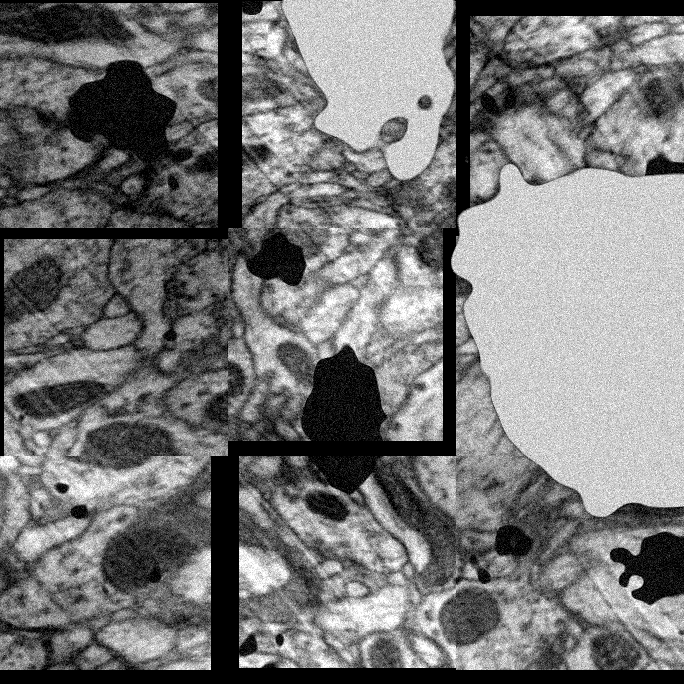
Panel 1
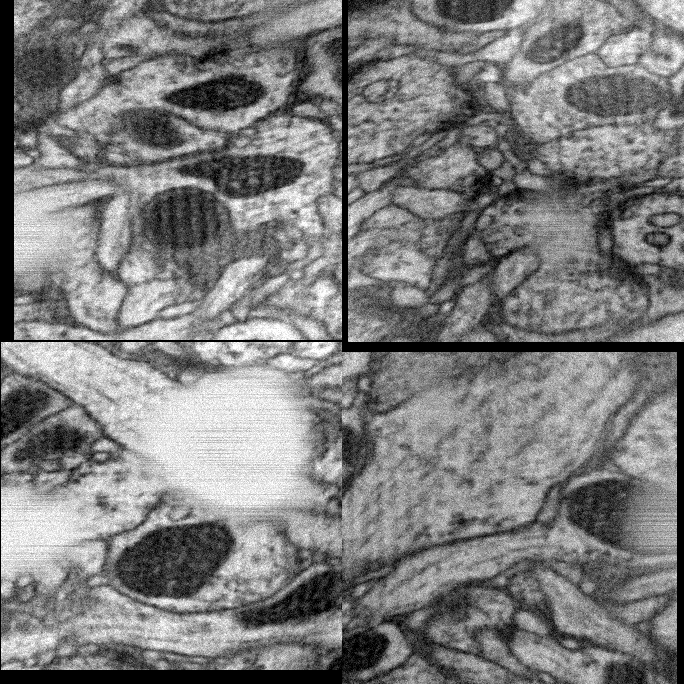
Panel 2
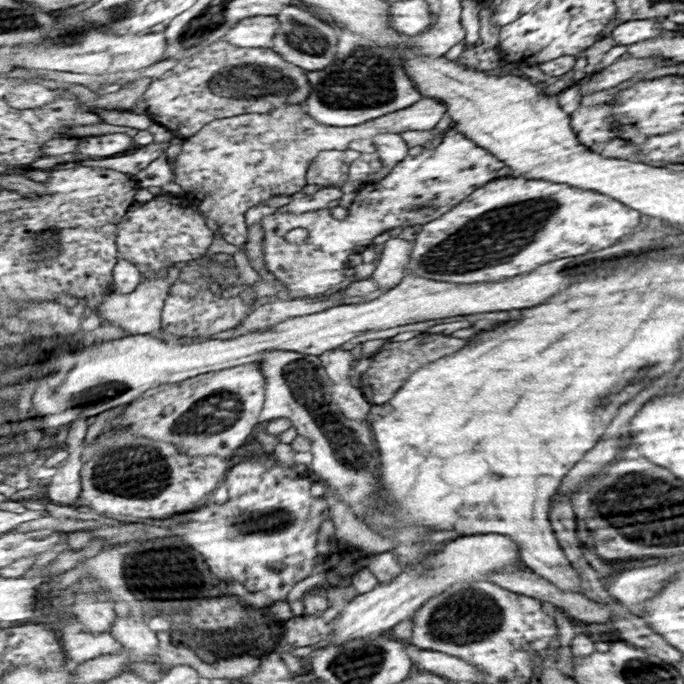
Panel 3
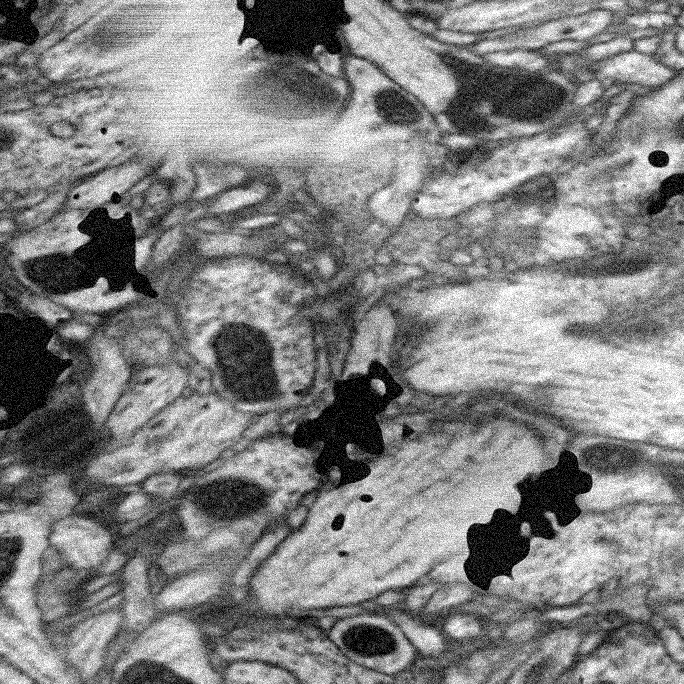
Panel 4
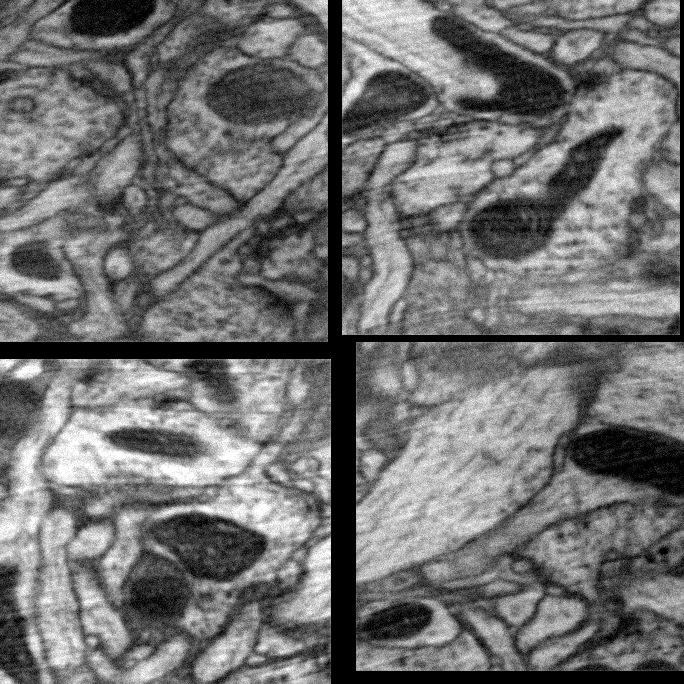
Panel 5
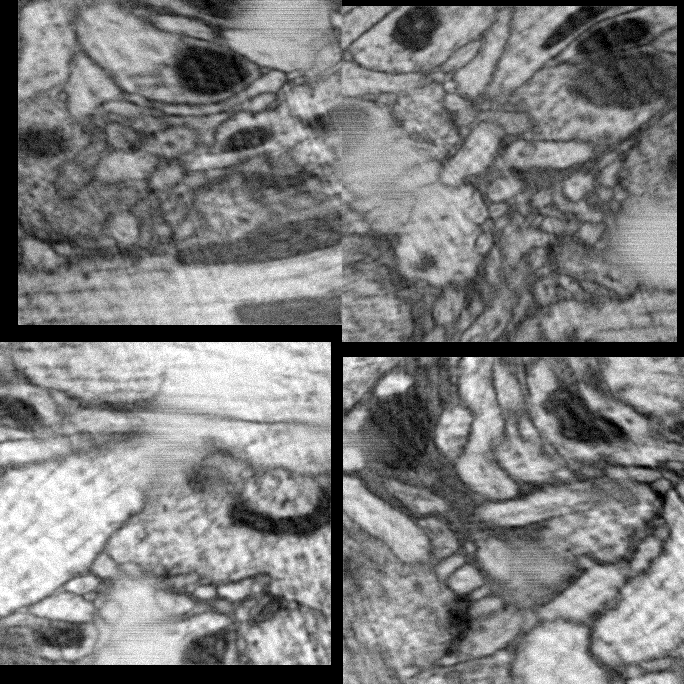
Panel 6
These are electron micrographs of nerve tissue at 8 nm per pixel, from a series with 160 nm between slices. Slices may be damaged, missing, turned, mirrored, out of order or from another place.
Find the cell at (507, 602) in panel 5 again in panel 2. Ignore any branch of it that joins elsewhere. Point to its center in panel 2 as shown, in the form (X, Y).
(493, 647)

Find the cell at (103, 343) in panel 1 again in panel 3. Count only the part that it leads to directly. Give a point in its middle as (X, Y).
(145, 310)

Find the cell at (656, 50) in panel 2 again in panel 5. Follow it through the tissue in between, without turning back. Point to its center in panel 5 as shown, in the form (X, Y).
(313, 52)

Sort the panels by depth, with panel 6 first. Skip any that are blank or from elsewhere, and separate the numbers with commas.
6, 4, 5, 2, 3, 1

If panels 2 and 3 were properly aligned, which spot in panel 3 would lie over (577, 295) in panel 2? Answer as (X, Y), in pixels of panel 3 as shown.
(220, 307)

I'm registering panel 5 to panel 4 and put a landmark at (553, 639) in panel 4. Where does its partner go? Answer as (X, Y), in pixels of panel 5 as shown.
(572, 619)

